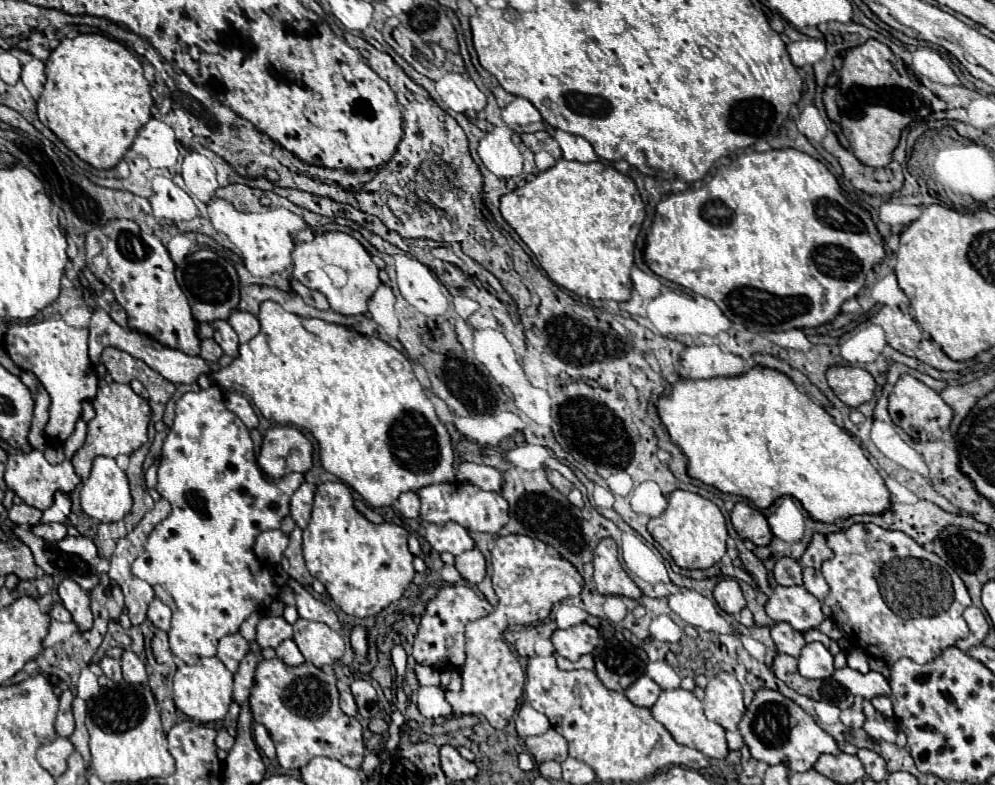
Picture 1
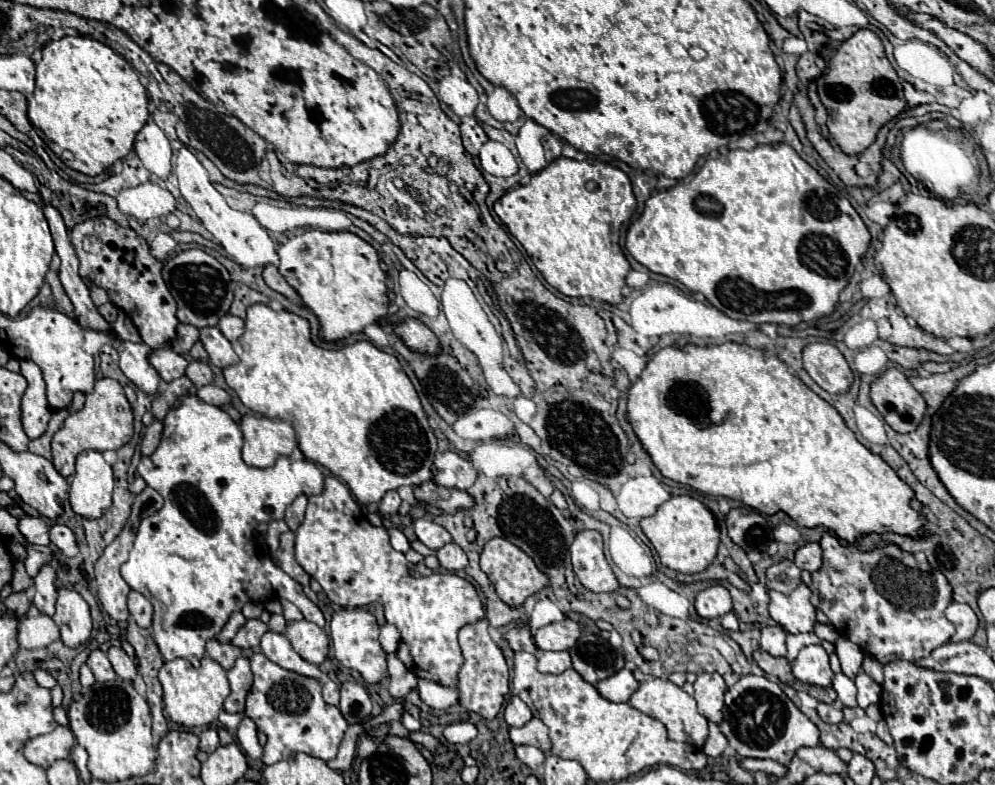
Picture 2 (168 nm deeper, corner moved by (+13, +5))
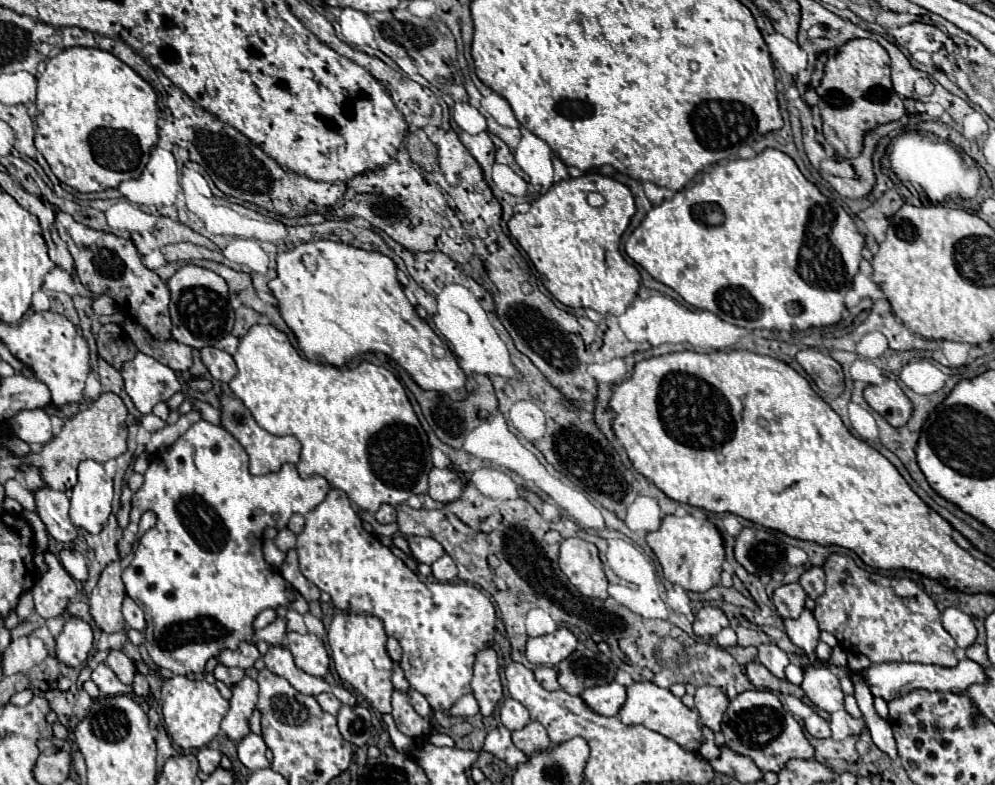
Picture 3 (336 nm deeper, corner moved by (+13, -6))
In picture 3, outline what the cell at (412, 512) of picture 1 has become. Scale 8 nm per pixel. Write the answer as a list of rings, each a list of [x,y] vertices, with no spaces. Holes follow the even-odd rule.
[[[382,504],[380,510],[374,514],[374,518],[376,518],[380,524],[396,522],[396,510],[394,510],[394,506],[390,506],[390,504]]]

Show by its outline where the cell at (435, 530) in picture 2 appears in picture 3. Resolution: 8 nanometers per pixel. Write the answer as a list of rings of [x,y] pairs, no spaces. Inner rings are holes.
[[[426,536],[408,538],[408,546],[410,546],[412,558],[416,562],[424,562],[424,564],[432,564],[434,560],[438,560],[444,554],[444,548],[434,538],[426,538]]]

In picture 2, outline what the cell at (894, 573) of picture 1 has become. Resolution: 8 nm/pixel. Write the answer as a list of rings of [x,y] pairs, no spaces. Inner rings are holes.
[[[824,533],[822,539],[820,539],[820,547],[822,547],[822,551],[824,551],[824,555],[822,555],[822,567],[812,573],[812,585],[810,585],[812,605],[814,605],[816,609],[822,609],[822,611],[826,613],[826,617],[830,619],[830,623],[834,625],[834,629],[836,629],[842,637],[846,637],[846,639],[850,639],[852,643],[856,643],[866,655],[878,659],[882,665],[886,665],[886,663],[890,663],[890,661],[896,661],[896,659],[918,661],[918,659],[924,659],[926,655],[930,655],[930,651],[934,651],[934,649],[940,647],[942,643],[950,641],[950,637],[954,635],[954,625],[946,619],[944,611],[946,611],[946,607],[952,603],[952,587],[950,587],[948,579],[946,579],[940,571],[922,569],[922,567],[918,565],[918,561],[914,559],[912,553],[902,551],[902,549],[900,549],[898,545],[894,545],[894,543],[888,543],[888,545],[884,545],[884,547],[876,547],[876,549],[872,549],[872,551],[858,551],[858,549],[854,549],[854,547],[842,547],[840,541],[838,541],[834,535]]]

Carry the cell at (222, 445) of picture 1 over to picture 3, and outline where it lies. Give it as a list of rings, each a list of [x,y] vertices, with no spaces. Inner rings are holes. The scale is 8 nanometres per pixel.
[[[198,420],[196,424],[192,424],[188,428],[186,434],[182,434],[170,448],[166,448],[164,452],[158,452],[152,456],[152,462],[148,466],[148,470],[144,472],[144,484],[140,486],[140,490],[136,490],[132,494],[132,512],[130,512],[130,524],[128,528],[123,530],[123,535],[118,543],[118,551],[120,557],[127,556],[132,551],[133,543],[138,533],[138,526],[140,518],[146,510],[152,510],[156,514],[156,526],[150,528],[142,538],[140,538],[140,544],[138,544],[138,550],[134,554],[134,560],[132,564],[124,570],[124,576],[122,580],[126,582],[126,592],[132,596],[132,582],[138,582],[138,602],[142,604],[142,608],[148,610],[154,626],[152,626],[152,632],[146,634],[146,650],[150,654],[150,658],[154,660],[156,666],[162,666],[174,674],[188,674],[188,672],[202,672],[206,662],[212,658],[212,656],[218,656],[222,650],[230,648],[230,650],[236,650],[240,642],[250,642],[254,644],[254,618],[266,610],[266,608],[276,608],[276,606],[290,606],[298,612],[308,612],[308,604],[306,600],[298,594],[298,592],[290,592],[288,590],[288,584],[286,580],[264,560],[262,556],[262,530],[268,528],[268,526],[274,526],[274,528],[286,528],[288,520],[292,514],[306,514],[310,512],[312,508],[316,508],[328,494],[330,486],[328,482],[322,478],[322,476],[310,476],[306,480],[302,480],[298,476],[298,470],[294,464],[284,464],[278,472],[270,472],[270,474],[262,474],[262,476],[254,476],[250,474],[248,470],[248,454],[246,450],[240,446],[240,442],[230,434],[226,432],[222,426],[214,426],[206,420]]]

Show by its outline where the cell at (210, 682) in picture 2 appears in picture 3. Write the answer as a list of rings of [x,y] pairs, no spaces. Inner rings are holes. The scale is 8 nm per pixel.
[[[174,676],[162,686],[164,728],[170,740],[182,750],[196,750],[206,746],[220,732],[220,722],[226,716],[228,708],[228,700],[224,700],[218,688],[206,680],[188,680],[186,676]]]

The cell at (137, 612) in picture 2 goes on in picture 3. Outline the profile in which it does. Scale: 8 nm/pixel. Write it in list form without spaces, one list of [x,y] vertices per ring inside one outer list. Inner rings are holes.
[[[126,596],[124,602],[122,602],[122,616],[124,616],[124,620],[126,620],[126,624],[128,624],[130,628],[144,632],[144,628],[146,628],[144,610],[142,610],[130,596]]]

